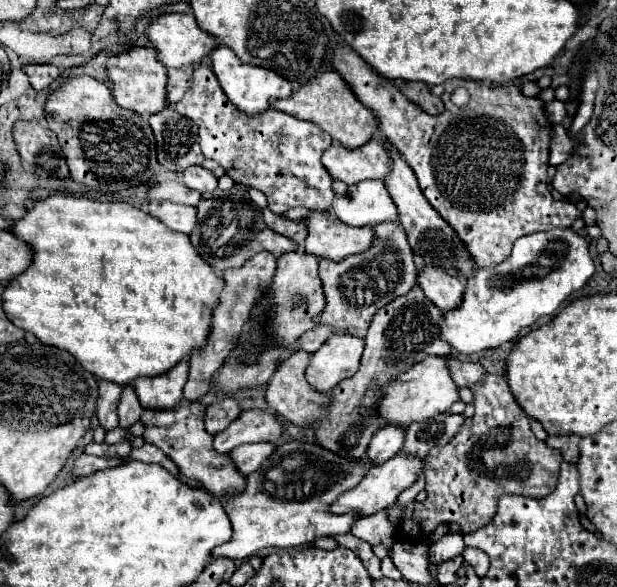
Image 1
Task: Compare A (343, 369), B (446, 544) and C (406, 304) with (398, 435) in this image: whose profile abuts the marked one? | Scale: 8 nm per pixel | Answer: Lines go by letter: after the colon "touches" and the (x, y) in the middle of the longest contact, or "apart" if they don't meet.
A: apart
B: apart
C: touches (371, 439)

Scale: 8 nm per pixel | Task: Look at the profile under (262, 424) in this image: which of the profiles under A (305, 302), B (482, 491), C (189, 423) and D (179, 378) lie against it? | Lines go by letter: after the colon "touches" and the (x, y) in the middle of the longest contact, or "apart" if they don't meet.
A: apart
B: apart
C: touches (216, 449)
D: apart

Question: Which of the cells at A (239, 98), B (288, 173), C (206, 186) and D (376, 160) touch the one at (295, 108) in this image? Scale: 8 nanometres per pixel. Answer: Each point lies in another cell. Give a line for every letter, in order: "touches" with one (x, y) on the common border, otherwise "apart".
A: touches (281, 98)
B: touches (307, 120)
C: apart
D: touches (355, 147)

